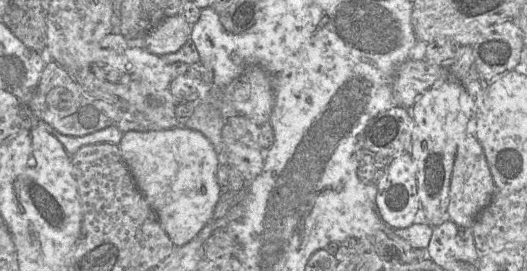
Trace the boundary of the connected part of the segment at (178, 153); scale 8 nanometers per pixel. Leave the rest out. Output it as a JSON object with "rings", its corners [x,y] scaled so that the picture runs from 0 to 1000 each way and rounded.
{"rings":[[[72,443],[70,461],[93,480],[133,576],[171,531],[222,535],[262,701],[296,786],[332,911],[343,911],[372,878],[402,812],[421,716],[412,664],[419,583],[400,520],[381,487],[338,461],[326,476],[233,491],[220,461],[213,461],[161,502],[127,502],[80,443]]]}

